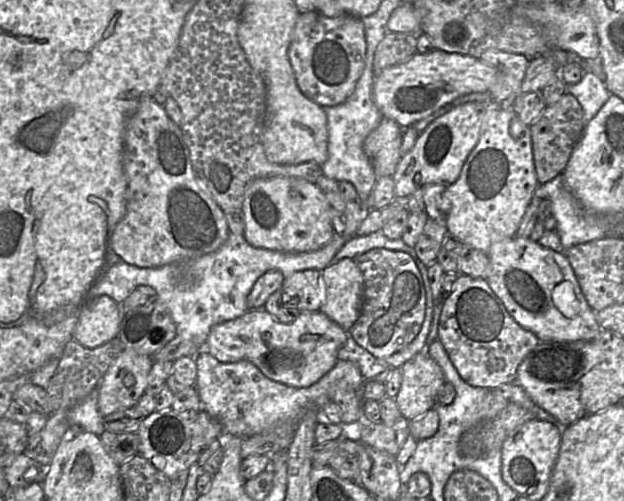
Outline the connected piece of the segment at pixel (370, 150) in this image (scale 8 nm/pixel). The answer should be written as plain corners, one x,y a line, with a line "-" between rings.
383,117
379,125
366,137
363,149
378,178
393,176
402,156
403,130
393,119

